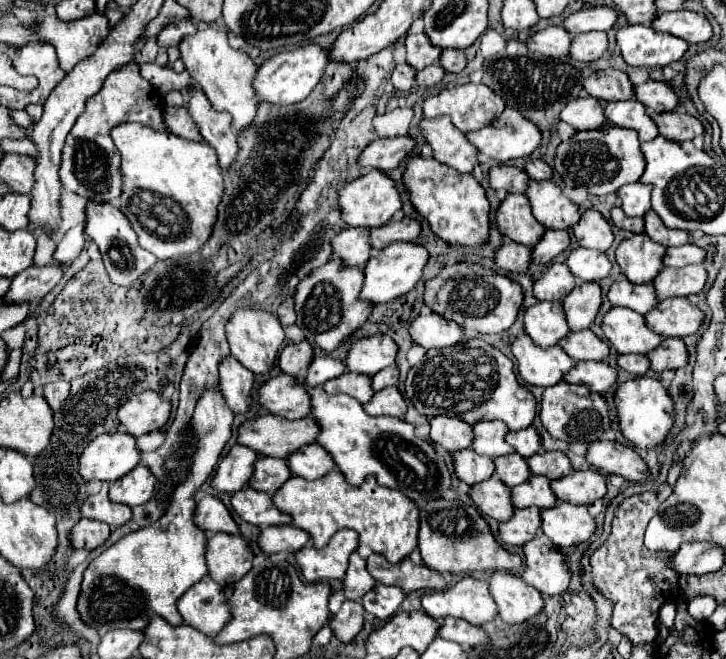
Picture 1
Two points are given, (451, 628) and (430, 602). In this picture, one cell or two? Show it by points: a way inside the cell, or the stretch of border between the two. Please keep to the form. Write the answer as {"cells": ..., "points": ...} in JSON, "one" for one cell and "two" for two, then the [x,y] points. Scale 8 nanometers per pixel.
{"cells":"two","points":[[441,620],[444,617],[455,617],[458,619],[463,619],[464,621],[468,621],[468,623],[471,623],[472,625],[478,627],[483,626]]}

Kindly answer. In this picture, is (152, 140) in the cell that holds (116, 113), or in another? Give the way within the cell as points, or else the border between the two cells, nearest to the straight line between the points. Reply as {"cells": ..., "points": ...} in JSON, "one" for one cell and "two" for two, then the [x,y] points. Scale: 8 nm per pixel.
{"cells":"two","points":[[118,203],[123,191],[122,156],[114,145],[111,132],[118,125],[133,122],[143,123],[156,131],[169,132]]}

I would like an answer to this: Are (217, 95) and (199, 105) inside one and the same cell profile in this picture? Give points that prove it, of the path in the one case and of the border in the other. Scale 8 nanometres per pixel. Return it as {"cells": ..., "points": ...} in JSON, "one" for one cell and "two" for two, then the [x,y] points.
{"cells":"two","points":[[197,86],[202,88],[208,101],[210,101],[216,111],[228,112],[231,115],[232,129],[235,130],[237,135]]}

